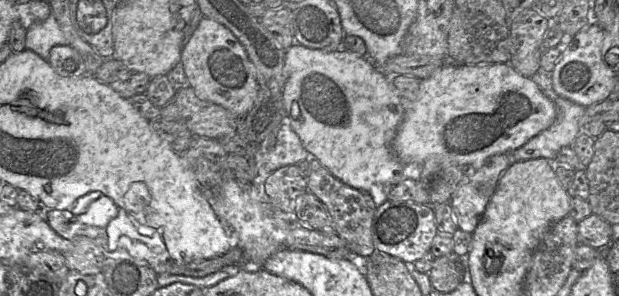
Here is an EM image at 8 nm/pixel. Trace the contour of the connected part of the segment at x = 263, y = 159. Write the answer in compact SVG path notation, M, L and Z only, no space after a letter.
M288 123L278 127L277 141L272 150L261 149L261 143L251 144L252 159L258 176L264 180L263 184L275 170L287 165L297 165L309 156L309 152Z

